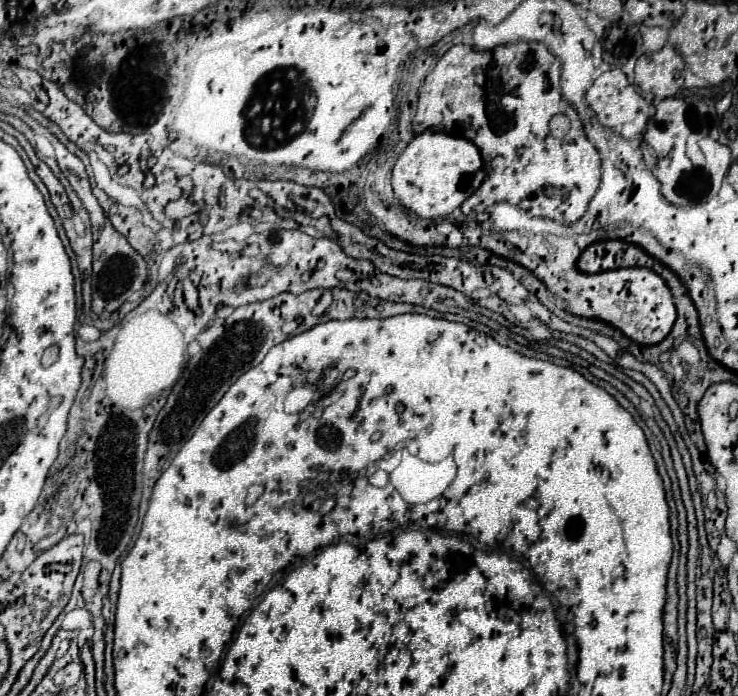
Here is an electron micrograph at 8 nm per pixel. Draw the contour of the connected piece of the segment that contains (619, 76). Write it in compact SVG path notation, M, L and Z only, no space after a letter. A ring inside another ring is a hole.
M610 70L600 74L594 84L588 88L586 92L586 102L588 106L596 112L598 120L602 122L602 126L610 128L612 132L628 138L628 140L640 140L648 118L650 118L650 104L644 100L644 96L628 82L628 78L624 76L622 70Z

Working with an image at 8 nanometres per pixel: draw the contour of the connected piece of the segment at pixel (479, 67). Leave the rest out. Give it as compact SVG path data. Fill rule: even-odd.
M516 42L498 46L490 52L478 52L470 46L452 46L426 76L420 88L418 112L412 124L414 132L440 130L452 136L462 136L474 142L482 154L486 178L482 186L462 204L464 214L482 212L498 202L510 202L530 216L542 216L564 224L584 216L588 202L600 184L600 156L594 144L586 138L576 110L560 94L560 62L540 42ZM556 114L570 118L570 132L564 138L554 138L548 132L548 122Z

